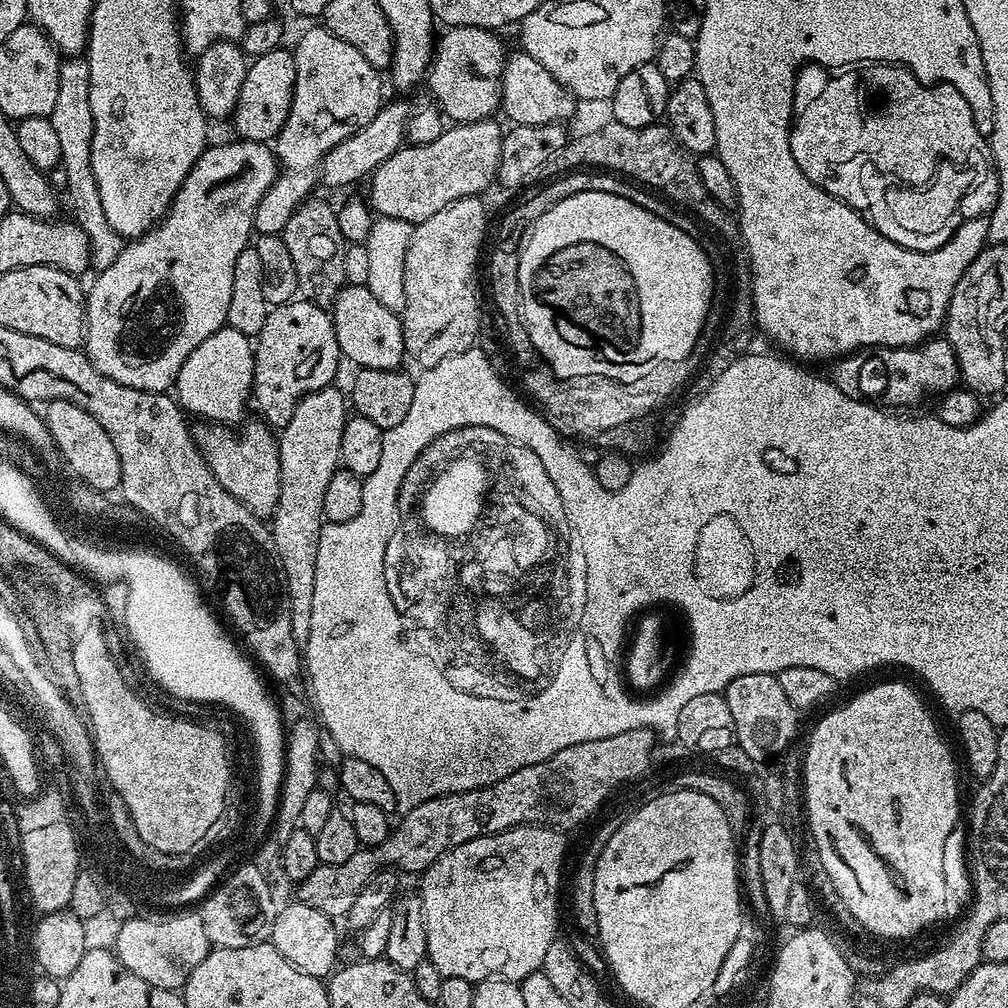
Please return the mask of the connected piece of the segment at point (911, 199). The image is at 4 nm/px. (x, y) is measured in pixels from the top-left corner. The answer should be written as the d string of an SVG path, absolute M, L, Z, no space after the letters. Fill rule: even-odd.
M868 62L863 66L852 66L847 70L840 70L838 82L834 82L832 88L834 88L834 104L836 106L846 104L854 110L858 108L858 112L860 112L858 126L860 128L856 130L854 136L844 136L844 134L840 134L840 128L836 130L836 122L832 122L834 120L832 116L826 118L826 126L822 126L822 130L818 130L818 132L810 132L812 124L804 124L804 122L800 122L798 128L791 128L790 154L794 154L794 162L798 162L798 170L802 170L802 174L806 174L806 178L810 178L810 182L814 182L814 186L826 190L834 198L838 198L846 206L850 206L864 218L867 224L877 228L886 238L890 238L890 242L898 242L898 246L919 252L929 252L935 248L941 248L966 219L965 213L960 213L960 203L967 198L968 191L978 187L987 178L988 172L990 176L990 144L978 130L978 126L974 126L974 114L970 110L970 102L966 102L966 98L962 98L962 94L958 94L958 90L954 90L954 86L923 84L907 68L883 62Z

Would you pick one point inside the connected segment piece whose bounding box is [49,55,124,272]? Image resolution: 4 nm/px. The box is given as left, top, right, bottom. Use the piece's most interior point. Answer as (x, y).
(71, 117)

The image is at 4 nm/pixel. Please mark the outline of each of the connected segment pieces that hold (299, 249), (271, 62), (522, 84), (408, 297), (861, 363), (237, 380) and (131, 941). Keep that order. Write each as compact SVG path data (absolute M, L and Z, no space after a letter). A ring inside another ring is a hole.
M309 198L296 207L294 214L290 214L290 222L286 222L282 235L286 250L290 250L290 258L294 258L299 295L311 304L331 306L346 283L344 263L349 243L342 238L342 230L338 230L337 209L331 208L324 200L316 199Z
M281 46L270 50L270 54L255 57L248 65L246 82L242 82L242 94L238 94L236 111L230 117L230 124L236 127L235 135L241 140L275 141L280 127L292 109L292 95L296 82L296 70L292 52Z
M516 50L513 56L511 53L507 57L500 94L500 108L512 119L513 125L542 126L568 122L576 107L578 107L576 97L561 86L558 78L554 78L554 74L550 74L550 70L546 70L546 66L538 62L538 58L530 58L530 54L523 50Z
M480 196L458 198L458 202L450 202L450 206L438 210L438 214L430 214L430 218L426 218L420 224L413 227L412 237L408 243L406 258L404 259L404 310L402 313L402 323L404 325L404 351L411 359L413 356L420 363L419 367L421 369L433 368L438 362L442 362L442 358L450 358L454 354L467 352L469 348L477 343L476 335L480 332L480 288L482 292L482 280L481 277L480 280L476 277L476 263L479 260L481 263L482 249L485 247L486 237L490 232L490 224L488 228L488 212L484 209L482 201L483 199Z
M933 338L917 344L915 348L882 348L879 349L880 364L876 360L868 360L869 353L861 350L846 356L841 356L831 365L830 379L838 386L838 390L849 394L859 393L863 384L876 380L880 376L880 368L884 371L883 395L908 396L913 402L927 392L943 394L961 383L960 367L956 352L948 345L947 339Z
M222 327L210 334L186 362L182 362L182 370L174 385L175 399L185 413L193 412L201 421L231 425L231 420L238 419L247 404L249 407L255 361L253 341L238 330Z
M180 910L175 914L177 916L168 916L165 920L147 920L146 915L140 914L116 928L114 951L117 958L126 970L138 974L149 988L171 992L183 989L190 974L194 974L194 966L198 966L210 951L199 911Z

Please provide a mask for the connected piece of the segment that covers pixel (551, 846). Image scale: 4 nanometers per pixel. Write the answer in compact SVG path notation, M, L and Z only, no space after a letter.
M523 824L517 828L507 828L505 832L490 834L482 838L474 838L470 842L462 842L462 846L454 846L446 854L437 858L422 873L424 885L418 889L422 902L422 910L426 918L426 942L428 943L428 959L444 976L450 978L466 978L470 981L489 980L491 976L499 976L506 980L522 981L530 974L541 971L544 967L546 950L550 950L550 942L558 939L556 932L556 895L560 892L560 871L564 868L564 855L568 852L568 844L564 841L565 833L543 824Z

